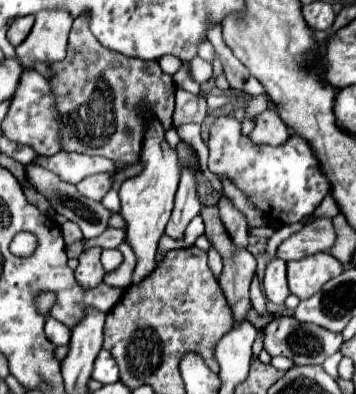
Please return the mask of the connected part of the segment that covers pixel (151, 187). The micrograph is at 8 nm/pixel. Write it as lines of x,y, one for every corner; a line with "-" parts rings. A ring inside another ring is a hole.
153,120
145,134
143,150
141,150
141,162
145,164
145,168
139,176
127,178
119,188
119,200
121,200
119,214
125,220
125,242
131,246
131,250
135,252
135,258
137,258
135,270
131,276
131,284
127,288
139,286
139,282
143,282
143,278
147,278
155,270
157,244
159,244
159,238
163,236
165,224
173,210
173,198
175,198
175,190
179,184
181,166
179,166
179,158
177,158
175,150
167,146
163,134
165,132
159,126
159,122

